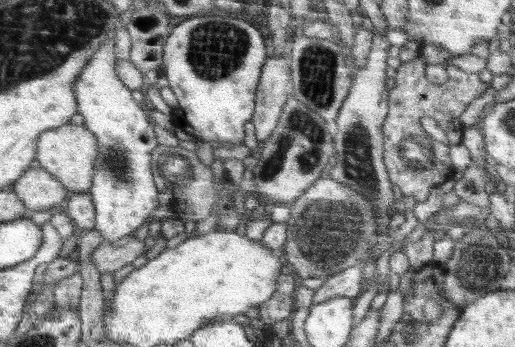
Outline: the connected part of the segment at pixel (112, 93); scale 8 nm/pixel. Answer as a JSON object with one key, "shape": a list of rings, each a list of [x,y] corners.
{"shape":[[[114,38],[99,45],[96,55],[88,60],[72,86],[77,96],[78,113],[84,116],[84,126],[99,140],[100,172],[96,172],[96,188],[88,190],[95,206],[94,230],[104,238],[103,242],[115,242],[128,238],[143,226],[148,214],[158,207],[158,192],[152,182],[154,168],[150,168],[150,152],[158,146],[154,130],[115,69]]]}

